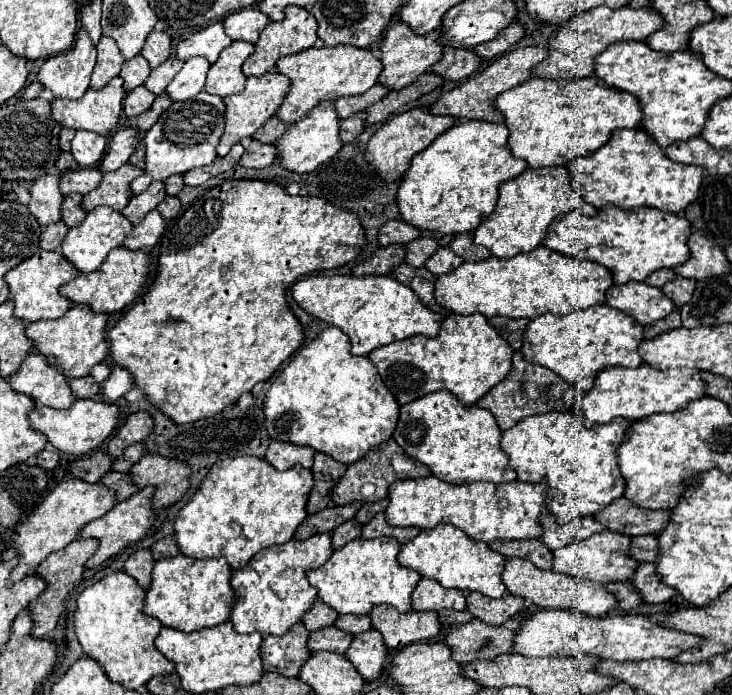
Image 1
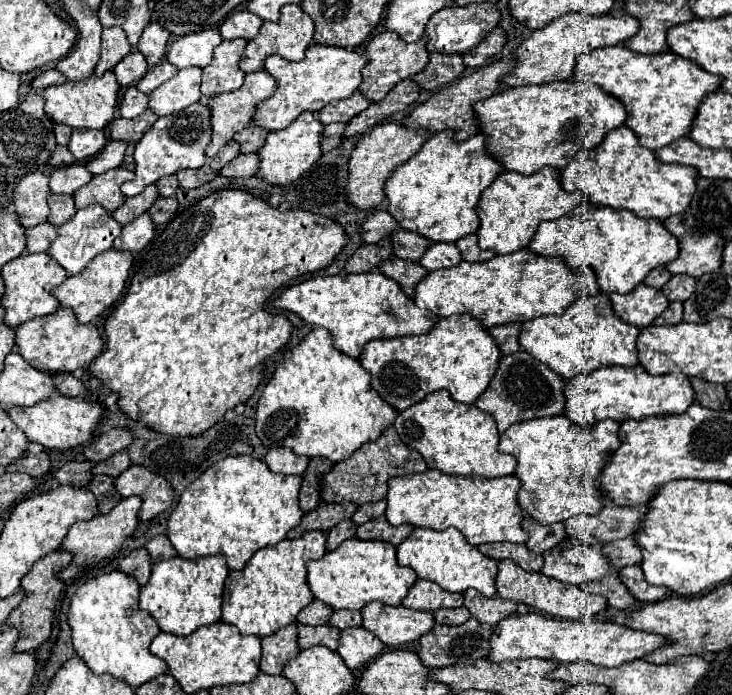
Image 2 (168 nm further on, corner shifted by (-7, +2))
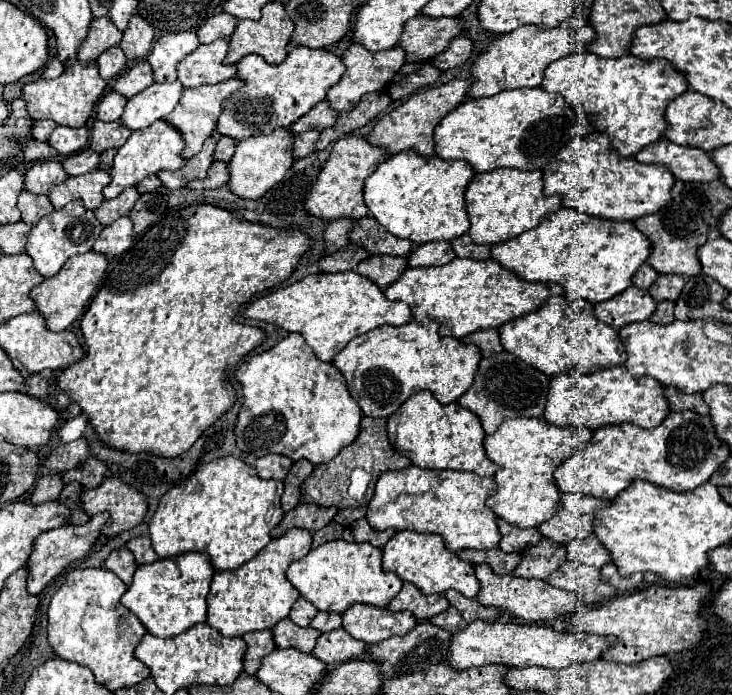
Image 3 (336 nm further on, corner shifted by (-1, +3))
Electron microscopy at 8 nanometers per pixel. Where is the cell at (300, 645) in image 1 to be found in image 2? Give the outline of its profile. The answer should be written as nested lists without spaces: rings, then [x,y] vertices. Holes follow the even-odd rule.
[[[292,623],[292,625],[284,627],[284,629],[280,629],[280,631],[272,633],[272,635],[268,635],[268,637],[262,637],[262,655],[272,653],[274,657],[278,657],[278,665],[276,667],[266,667],[264,659],[262,659],[260,669],[264,673],[280,675],[284,671],[282,667],[300,653],[298,643],[296,643],[296,625],[298,623]]]

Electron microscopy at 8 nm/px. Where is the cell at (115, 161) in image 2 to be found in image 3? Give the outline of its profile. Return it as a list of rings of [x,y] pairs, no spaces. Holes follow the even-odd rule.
[[[84,148],[78,154],[72,154],[72,156],[64,158],[62,160],[62,168],[66,170],[68,176],[80,176],[80,174],[86,174],[86,172],[96,170],[98,160],[100,160],[100,154],[98,152],[94,152],[90,148]]]

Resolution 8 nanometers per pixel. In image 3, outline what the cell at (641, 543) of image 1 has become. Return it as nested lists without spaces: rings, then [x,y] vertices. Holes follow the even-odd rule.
[[[594,536],[572,540],[566,546],[566,550],[568,550],[566,558],[570,562],[582,562],[582,564],[588,564],[594,568],[602,568],[604,564],[610,562],[610,554],[604,550],[604,546]]]

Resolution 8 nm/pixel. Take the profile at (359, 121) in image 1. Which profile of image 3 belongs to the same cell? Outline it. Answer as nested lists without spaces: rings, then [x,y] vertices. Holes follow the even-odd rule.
[[[312,130],[310,132],[302,132],[302,134],[298,134],[296,138],[294,138],[294,160],[298,160],[298,158],[304,158],[304,156],[308,156],[308,154],[312,154],[314,150],[314,142],[316,142],[316,136],[318,132],[314,132],[312,134]]]

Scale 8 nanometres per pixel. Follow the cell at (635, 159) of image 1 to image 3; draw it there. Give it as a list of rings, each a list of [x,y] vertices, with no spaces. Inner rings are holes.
[[[592,132],[570,140],[544,168],[544,194],[558,194],[562,206],[606,220],[636,220],[658,212],[670,198],[670,188],[676,182],[666,166],[640,164],[636,158],[622,158],[610,148],[606,134]]]

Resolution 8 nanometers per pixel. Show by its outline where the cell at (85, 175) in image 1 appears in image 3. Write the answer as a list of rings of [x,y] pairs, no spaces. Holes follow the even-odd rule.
[[[58,160],[36,162],[30,170],[24,172],[24,190],[32,194],[48,194],[52,186],[58,186],[66,180],[66,172]]]

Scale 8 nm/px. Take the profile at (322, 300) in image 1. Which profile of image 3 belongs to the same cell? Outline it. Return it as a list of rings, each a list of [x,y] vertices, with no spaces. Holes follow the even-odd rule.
[[[322,272],[306,276],[286,288],[278,288],[250,302],[244,310],[244,318],[276,324],[286,332],[298,332],[322,362],[330,362],[352,338],[360,334],[384,324],[402,326],[412,320],[408,304],[386,300],[382,290],[358,272]]]

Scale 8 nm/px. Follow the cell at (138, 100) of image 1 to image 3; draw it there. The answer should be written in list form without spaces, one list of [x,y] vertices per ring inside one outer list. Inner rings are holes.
[[[106,92],[96,106],[96,118],[102,122],[116,122],[126,106],[126,98],[116,92]]]

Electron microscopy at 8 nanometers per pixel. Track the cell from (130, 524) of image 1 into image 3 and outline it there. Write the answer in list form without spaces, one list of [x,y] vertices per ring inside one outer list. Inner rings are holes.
[[[98,512],[84,526],[60,526],[60,528],[42,532],[36,538],[36,542],[32,546],[32,552],[30,552],[30,558],[26,562],[26,568],[28,568],[28,592],[32,596],[38,596],[68,564],[82,558],[92,548],[94,540],[100,536],[102,522],[106,522],[106,520],[108,520],[108,514]]]

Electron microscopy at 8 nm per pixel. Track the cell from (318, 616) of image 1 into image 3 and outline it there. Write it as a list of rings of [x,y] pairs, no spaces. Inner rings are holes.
[[[298,598],[290,610],[290,620],[298,626],[310,626],[310,622],[316,614],[318,614],[318,610],[310,602],[306,602],[304,598]]]

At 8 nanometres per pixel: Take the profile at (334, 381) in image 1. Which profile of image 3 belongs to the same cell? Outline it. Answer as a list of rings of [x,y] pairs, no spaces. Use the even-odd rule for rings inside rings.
[[[288,334],[274,348],[242,362],[234,376],[242,386],[244,398],[234,434],[236,446],[246,454],[254,454],[258,458],[266,454],[282,454],[286,458],[292,458],[294,462],[306,458],[312,464],[322,464],[330,462],[330,458],[334,458],[340,448],[348,446],[358,436],[362,412],[350,398],[344,376],[338,374],[338,370],[330,362],[320,362],[306,346],[306,342],[302,342],[300,334]]]

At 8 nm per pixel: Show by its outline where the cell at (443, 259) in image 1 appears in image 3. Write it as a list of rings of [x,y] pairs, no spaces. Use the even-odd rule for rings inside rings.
[[[428,242],[428,244],[422,244],[418,246],[412,256],[408,258],[408,264],[412,268],[418,268],[418,266],[440,266],[440,264],[448,264],[450,260],[454,260],[456,254],[450,246],[450,242]]]

